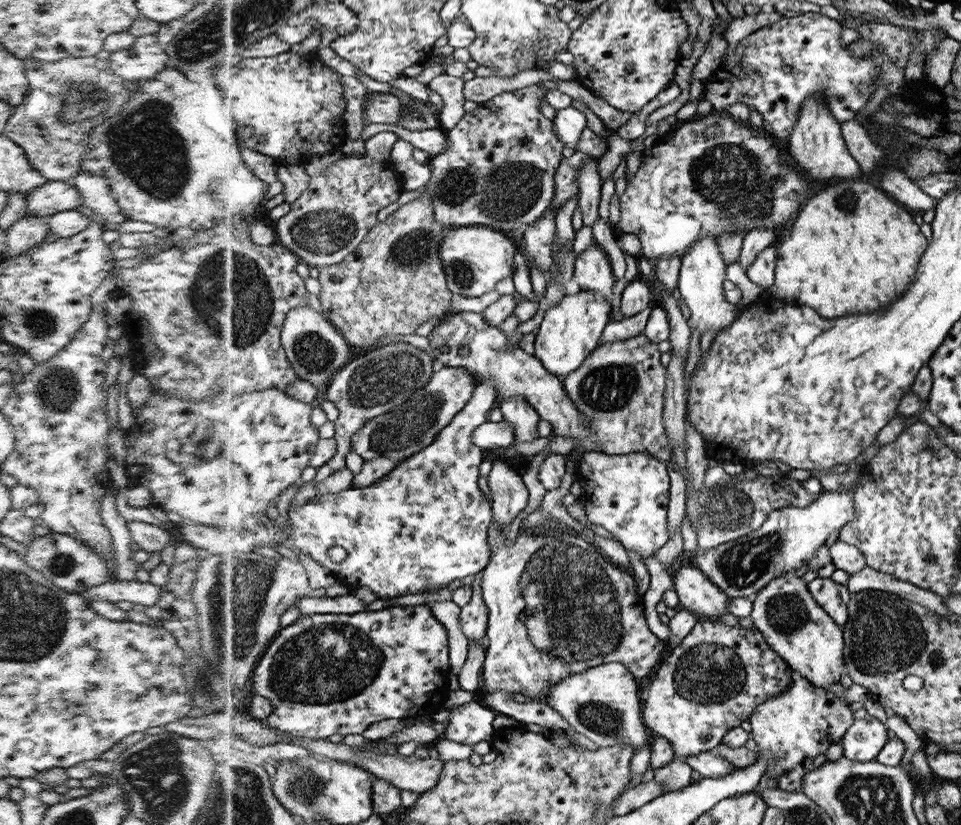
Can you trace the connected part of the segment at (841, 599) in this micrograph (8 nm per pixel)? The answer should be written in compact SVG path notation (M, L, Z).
M816 577L808 583L811 593L839 626L848 621L848 603L852 593L846 585L829 578Z

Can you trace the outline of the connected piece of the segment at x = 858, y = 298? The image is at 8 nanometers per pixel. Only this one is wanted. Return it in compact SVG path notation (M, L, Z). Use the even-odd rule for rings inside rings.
M859 179L838 182L818 192L804 210L798 213L798 222L792 220L789 234L777 245L774 297L793 304L810 306L824 318L850 316L852 312L872 312L891 305L915 280L915 274L923 254L926 238L912 214L896 206L882 190Z

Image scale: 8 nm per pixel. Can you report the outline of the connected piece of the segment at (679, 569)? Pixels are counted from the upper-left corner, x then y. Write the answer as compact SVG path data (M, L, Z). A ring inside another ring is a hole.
M680 562L672 570L674 590L679 596L680 606L697 616L718 619L727 613L727 604L731 598L716 586L693 563Z

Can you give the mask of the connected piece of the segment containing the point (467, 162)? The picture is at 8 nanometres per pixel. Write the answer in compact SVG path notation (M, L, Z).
M542 83L538 84L538 86L528 86L528 88L522 88L522 90L504 92L504 94L495 96L486 102L479 103L474 110L467 112L456 128L448 130L447 135L449 138L449 149L442 155L435 156L434 160L430 163L433 167L433 178L431 182L423 189L419 189L414 192L404 191L403 196L400 197L400 200L396 204L387 206L386 209L382 209L379 216L381 223L392 218L395 210L399 206L404 206L409 202L415 201L424 193L430 193L433 196L433 201L435 202L435 207L437 210L436 218L448 226L449 229L458 227L484 226L505 232L524 228L524 226L530 225L531 222L534 222L542 217L546 210L550 208L552 200L554 200L558 168L560 163L564 161L564 150L568 150L568 144L563 142L558 133L556 134L555 119L550 119L543 114L542 106L543 101L545 100L546 92L547 89L544 88Z

